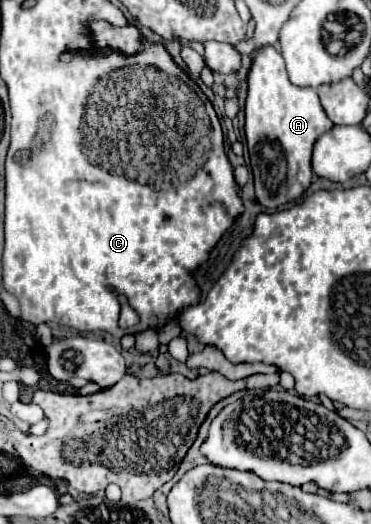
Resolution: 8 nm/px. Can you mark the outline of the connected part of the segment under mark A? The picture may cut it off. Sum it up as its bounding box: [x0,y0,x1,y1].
[245,46,333,210]

